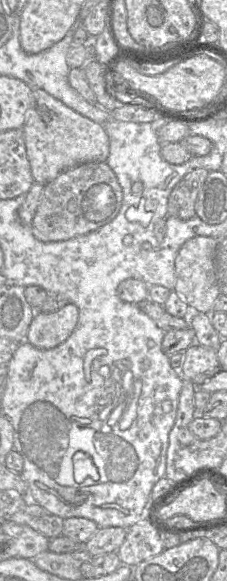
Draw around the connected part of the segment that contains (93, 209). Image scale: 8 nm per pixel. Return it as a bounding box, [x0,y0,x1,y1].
[30,162,122,242]

